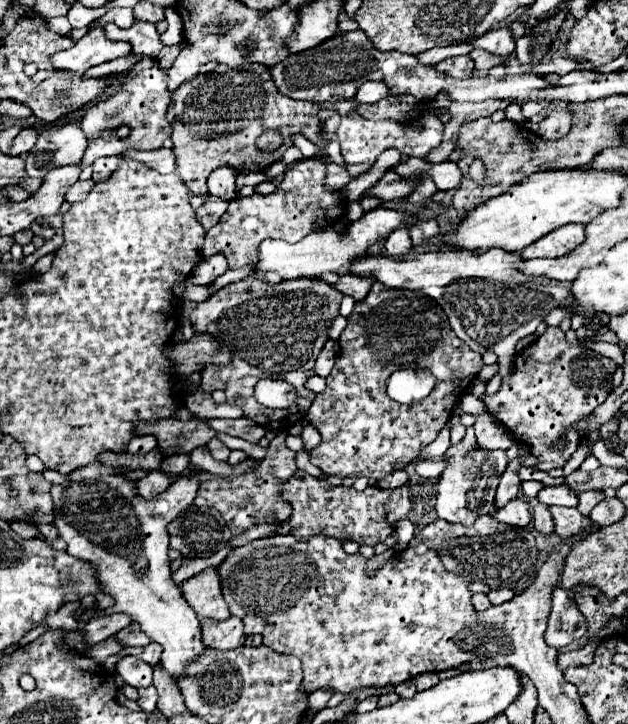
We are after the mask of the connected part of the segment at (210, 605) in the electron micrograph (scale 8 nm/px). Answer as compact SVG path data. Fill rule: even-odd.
M209 567L207 571L187 579L181 585L181 595L201 619L225 621L231 617L229 607L225 599L221 597L221 583L217 577L217 567Z

